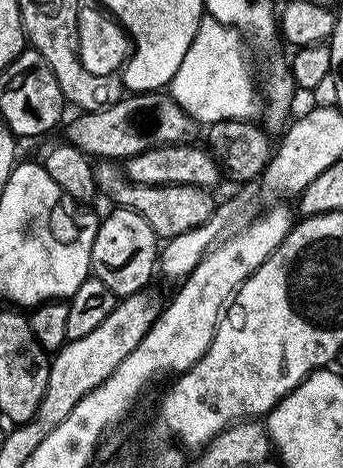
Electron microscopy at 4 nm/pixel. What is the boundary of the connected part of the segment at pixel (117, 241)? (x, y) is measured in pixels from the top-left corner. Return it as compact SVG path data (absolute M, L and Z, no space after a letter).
M115 207L108 217L99 223L99 230L93 239L91 252L91 273L116 298L128 297L152 284L151 276L156 276L157 262L161 248L160 238L155 236L153 227L137 211Z

